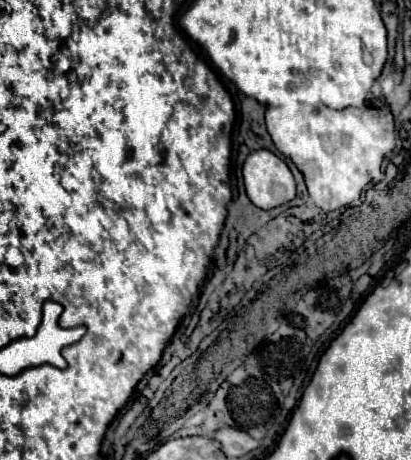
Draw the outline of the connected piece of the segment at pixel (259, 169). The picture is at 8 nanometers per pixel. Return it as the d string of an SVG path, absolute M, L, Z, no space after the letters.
M267 149L251 151L243 163L247 197L261 209L273 209L295 197L295 181L283 159Z

